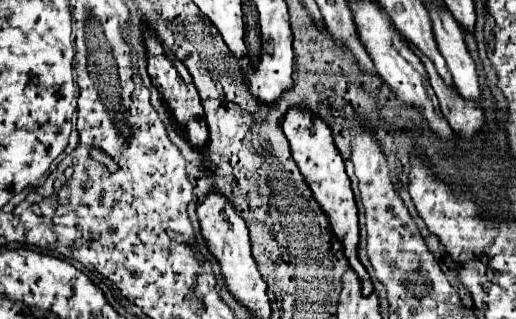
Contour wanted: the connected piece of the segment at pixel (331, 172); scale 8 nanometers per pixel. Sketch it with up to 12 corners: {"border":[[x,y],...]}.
{"border":[[293,108],[283,132],[365,296],[351,182],[329,126]]}

